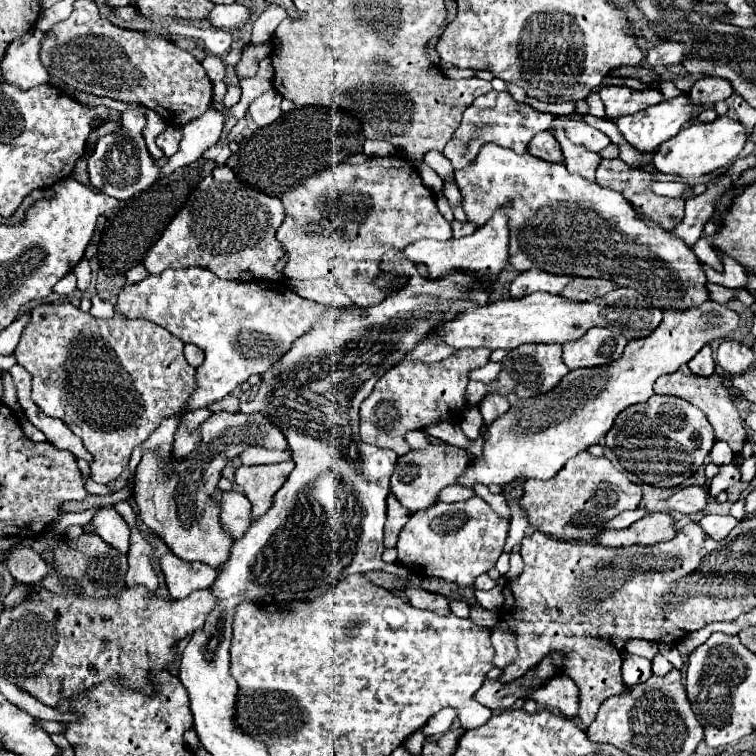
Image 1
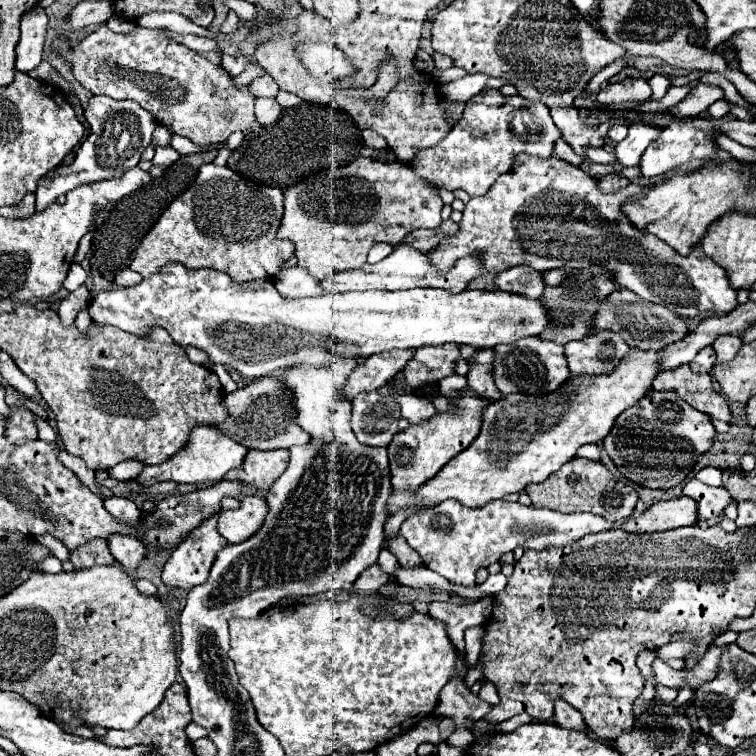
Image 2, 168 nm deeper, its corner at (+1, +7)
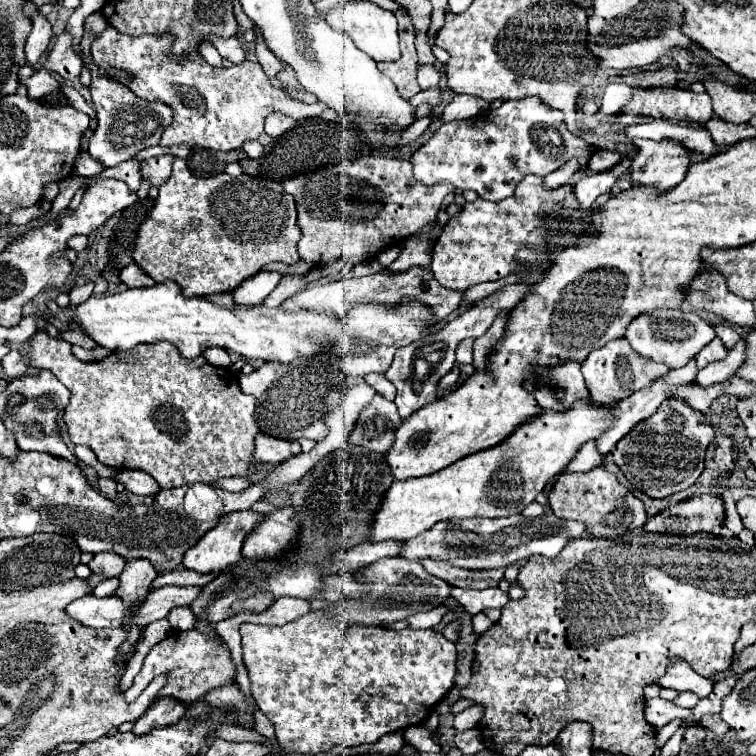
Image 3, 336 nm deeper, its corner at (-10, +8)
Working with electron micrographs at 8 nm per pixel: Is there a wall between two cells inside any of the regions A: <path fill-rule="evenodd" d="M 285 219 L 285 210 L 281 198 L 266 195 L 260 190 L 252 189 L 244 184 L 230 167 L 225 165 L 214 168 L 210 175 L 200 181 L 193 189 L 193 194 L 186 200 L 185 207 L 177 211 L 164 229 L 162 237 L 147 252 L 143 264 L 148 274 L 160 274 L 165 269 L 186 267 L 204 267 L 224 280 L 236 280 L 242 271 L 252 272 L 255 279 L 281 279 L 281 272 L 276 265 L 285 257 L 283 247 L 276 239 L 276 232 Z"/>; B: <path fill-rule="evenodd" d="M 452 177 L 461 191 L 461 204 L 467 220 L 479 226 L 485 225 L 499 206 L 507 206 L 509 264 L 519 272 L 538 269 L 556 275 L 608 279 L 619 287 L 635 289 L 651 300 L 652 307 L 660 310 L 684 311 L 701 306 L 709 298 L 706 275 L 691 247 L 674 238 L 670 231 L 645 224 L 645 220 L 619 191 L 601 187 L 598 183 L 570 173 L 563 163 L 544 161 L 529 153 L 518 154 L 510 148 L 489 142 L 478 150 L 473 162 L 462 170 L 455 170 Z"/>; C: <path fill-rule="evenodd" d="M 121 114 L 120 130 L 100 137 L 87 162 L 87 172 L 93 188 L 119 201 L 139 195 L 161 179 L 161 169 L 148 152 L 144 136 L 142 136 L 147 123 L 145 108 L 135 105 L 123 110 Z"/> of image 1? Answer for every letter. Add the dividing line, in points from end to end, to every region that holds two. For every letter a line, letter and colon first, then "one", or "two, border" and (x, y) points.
A: one
B: one
C: one

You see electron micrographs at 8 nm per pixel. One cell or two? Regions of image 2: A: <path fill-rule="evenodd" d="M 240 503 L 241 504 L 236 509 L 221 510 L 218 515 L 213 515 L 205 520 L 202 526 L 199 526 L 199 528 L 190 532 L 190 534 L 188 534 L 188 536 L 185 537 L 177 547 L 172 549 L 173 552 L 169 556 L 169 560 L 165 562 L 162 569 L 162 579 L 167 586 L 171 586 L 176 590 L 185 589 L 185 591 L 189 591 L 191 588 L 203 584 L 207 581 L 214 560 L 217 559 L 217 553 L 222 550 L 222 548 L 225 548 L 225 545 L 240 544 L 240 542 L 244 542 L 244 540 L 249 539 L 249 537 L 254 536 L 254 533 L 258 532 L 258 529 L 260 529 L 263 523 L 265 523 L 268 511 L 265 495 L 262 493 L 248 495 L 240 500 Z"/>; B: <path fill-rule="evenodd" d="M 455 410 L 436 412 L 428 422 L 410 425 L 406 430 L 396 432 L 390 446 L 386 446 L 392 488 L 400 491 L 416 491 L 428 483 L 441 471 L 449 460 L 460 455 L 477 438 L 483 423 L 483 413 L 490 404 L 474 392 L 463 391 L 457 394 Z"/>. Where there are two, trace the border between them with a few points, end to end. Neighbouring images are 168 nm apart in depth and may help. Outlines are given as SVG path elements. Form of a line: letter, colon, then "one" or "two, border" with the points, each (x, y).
A: two, border (218, 515), (217, 530), (228, 543)
B: one

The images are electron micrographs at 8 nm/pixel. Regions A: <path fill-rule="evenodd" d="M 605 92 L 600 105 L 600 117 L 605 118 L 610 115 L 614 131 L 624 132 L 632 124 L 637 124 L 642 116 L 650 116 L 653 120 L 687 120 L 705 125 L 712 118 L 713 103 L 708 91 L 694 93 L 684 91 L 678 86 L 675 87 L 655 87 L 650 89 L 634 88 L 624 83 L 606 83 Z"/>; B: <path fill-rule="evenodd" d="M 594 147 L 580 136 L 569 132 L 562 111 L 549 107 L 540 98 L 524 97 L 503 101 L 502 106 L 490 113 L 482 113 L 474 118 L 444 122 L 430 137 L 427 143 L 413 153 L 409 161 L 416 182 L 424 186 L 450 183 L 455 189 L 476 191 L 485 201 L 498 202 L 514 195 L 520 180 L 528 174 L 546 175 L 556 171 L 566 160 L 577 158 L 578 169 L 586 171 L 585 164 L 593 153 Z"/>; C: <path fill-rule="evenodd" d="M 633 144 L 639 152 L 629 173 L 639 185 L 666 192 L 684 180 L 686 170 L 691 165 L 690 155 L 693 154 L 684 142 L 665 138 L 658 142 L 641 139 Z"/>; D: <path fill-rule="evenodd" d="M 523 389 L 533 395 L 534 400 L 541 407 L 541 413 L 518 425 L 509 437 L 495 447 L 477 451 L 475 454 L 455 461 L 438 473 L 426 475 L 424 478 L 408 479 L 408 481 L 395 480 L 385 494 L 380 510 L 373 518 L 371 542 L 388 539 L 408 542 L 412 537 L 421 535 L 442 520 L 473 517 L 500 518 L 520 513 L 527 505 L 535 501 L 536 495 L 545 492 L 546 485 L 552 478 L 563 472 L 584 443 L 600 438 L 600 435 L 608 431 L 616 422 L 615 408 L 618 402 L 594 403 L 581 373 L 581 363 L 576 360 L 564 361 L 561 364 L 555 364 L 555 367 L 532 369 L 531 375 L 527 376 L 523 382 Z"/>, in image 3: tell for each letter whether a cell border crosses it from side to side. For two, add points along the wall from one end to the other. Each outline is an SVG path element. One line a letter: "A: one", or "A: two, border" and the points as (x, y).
A: two, border (637, 88), (630, 101), (617, 114), (611, 117)
B: one
C: one
D: two, border (589, 398), (580, 398), (561, 411), (545, 407), (541, 408)

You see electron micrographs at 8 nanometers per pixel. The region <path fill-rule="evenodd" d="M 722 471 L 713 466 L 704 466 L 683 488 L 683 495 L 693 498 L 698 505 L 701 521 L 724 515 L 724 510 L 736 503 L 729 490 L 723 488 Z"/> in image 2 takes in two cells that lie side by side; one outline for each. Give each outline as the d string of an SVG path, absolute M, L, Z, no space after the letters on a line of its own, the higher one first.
M704 466L699 472L695 474L695 479L700 480L703 484L713 487L723 487L723 480L721 480L722 471L713 466Z
M692 478L683 488L683 495L693 498L698 505L698 519L701 521L724 515L724 510L736 503L731 498L729 490L723 487L713 487Z

